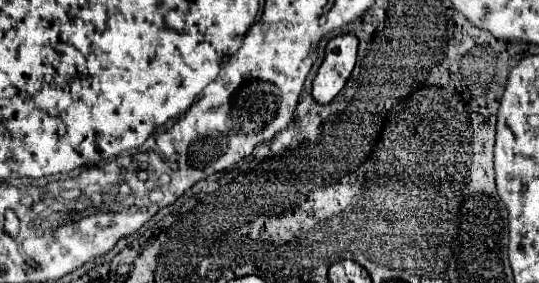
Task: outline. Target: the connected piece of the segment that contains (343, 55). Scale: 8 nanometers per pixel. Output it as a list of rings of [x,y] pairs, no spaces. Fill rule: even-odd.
[[[352,32],[334,36],[326,44],[324,62],[312,84],[312,96],[316,98],[316,102],[328,104],[344,88],[356,64],[356,50],[358,38]]]

